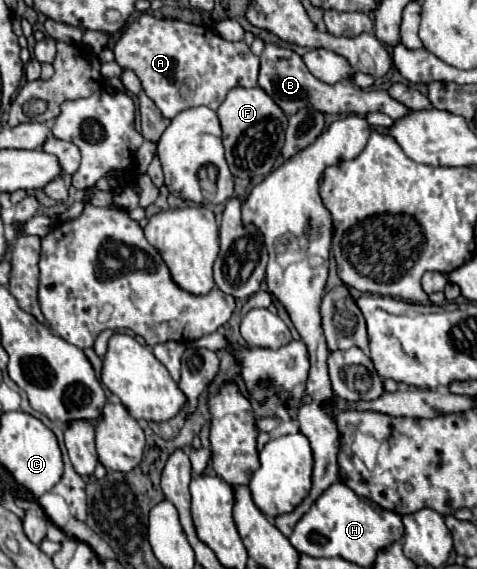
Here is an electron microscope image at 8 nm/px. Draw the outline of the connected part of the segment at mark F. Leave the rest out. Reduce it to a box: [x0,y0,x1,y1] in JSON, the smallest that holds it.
[216,88,288,178]

